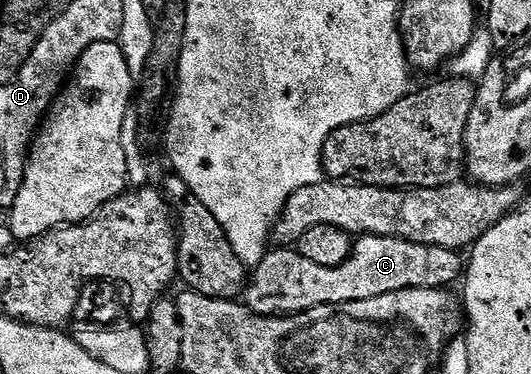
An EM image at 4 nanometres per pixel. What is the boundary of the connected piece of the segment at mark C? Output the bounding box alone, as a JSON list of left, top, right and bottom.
[242,235,466,315]

